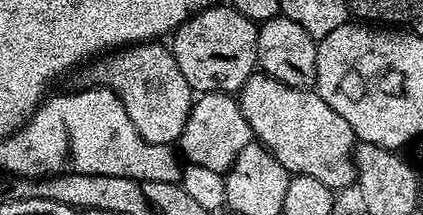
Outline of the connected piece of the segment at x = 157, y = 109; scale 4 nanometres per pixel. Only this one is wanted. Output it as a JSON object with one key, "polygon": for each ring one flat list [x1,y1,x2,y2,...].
{"polygon":[[149,41,122,47,91,64,88,75,93,84,109,87,120,98,134,129,146,141,172,145,179,140,186,125,186,117,194,102,194,92,189,87,178,61,163,42]]}

